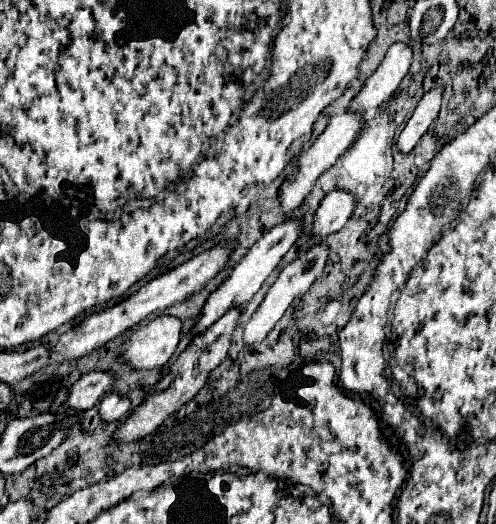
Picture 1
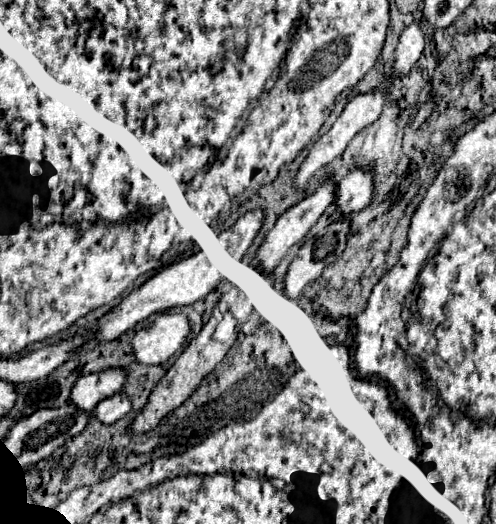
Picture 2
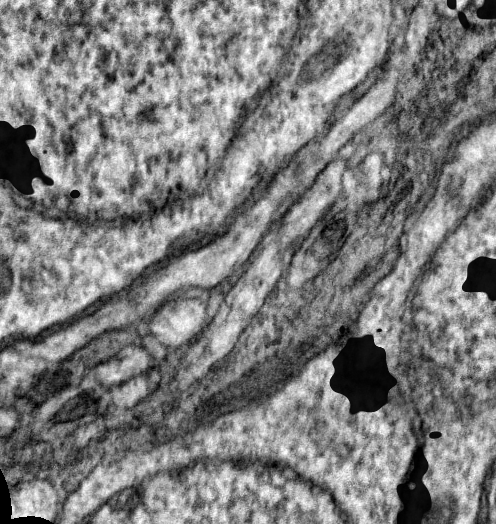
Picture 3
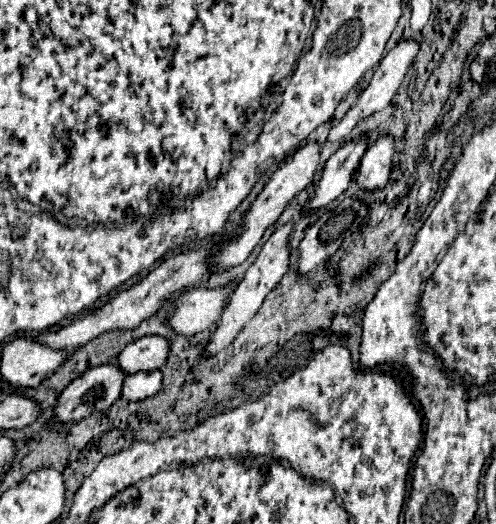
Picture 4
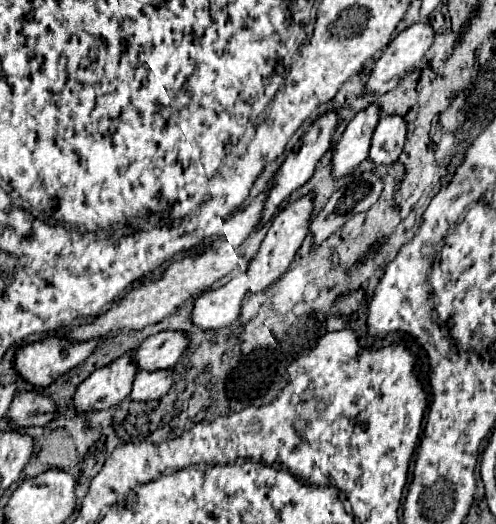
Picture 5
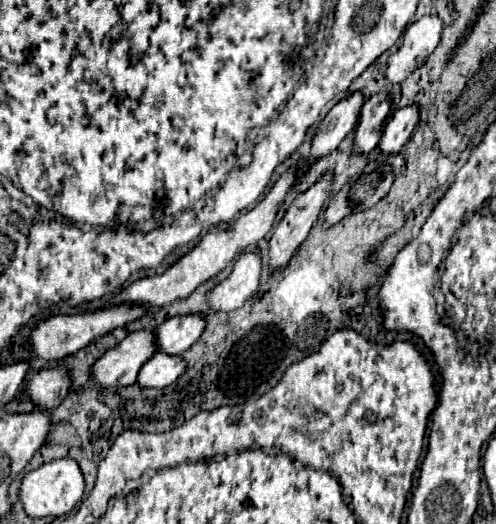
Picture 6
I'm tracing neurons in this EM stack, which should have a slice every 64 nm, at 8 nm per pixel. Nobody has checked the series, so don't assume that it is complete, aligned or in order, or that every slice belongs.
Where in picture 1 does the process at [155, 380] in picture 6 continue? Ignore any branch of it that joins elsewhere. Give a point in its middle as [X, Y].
[114, 408]

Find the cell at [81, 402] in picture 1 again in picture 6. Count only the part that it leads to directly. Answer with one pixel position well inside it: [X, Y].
[174, 338]

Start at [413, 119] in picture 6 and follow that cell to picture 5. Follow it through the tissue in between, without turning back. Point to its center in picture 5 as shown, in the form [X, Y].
[388, 141]

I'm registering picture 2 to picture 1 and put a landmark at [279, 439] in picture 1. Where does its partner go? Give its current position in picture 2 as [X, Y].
[270, 448]

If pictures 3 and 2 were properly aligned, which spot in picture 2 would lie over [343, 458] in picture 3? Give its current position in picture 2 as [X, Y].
[334, 467]

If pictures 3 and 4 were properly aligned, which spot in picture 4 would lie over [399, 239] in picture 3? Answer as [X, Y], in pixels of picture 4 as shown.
[396, 245]

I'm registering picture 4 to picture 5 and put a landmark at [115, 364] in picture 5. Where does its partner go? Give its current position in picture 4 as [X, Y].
[114, 356]

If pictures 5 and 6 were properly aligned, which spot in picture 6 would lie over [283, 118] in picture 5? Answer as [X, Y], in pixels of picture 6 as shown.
[286, 125]

